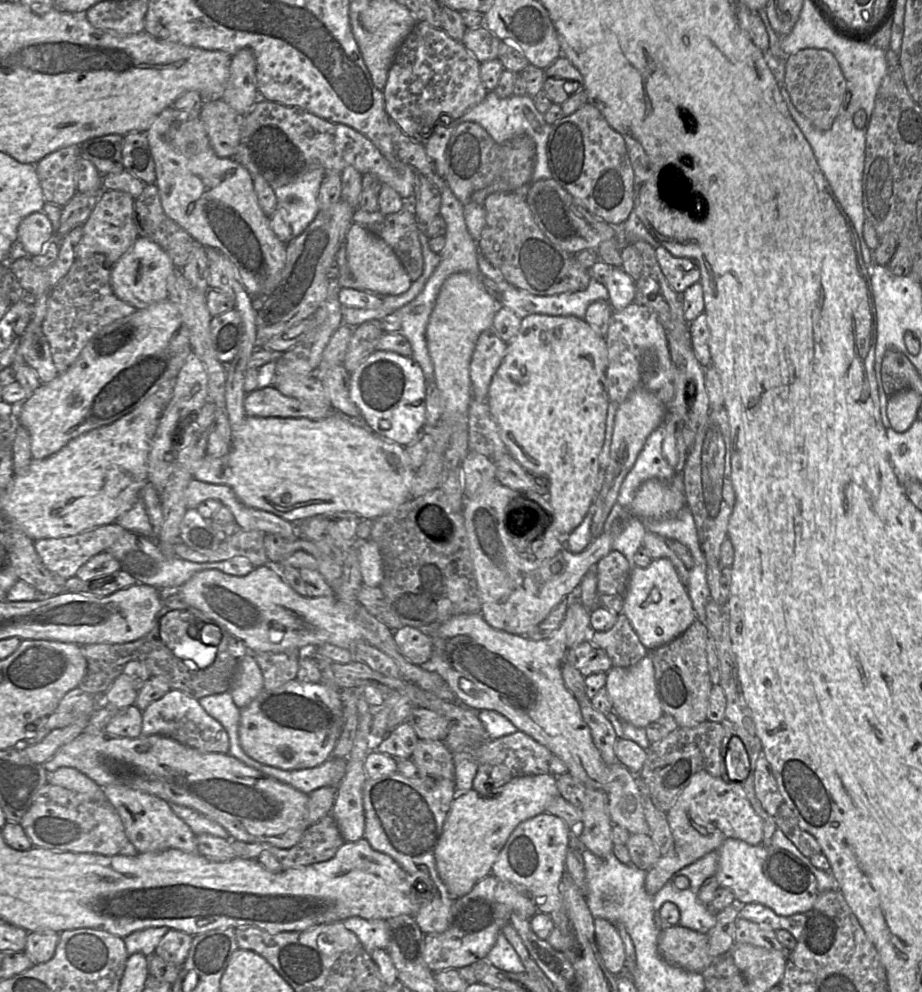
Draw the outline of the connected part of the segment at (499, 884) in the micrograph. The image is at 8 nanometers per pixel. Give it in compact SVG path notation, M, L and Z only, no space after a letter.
M490 873L477 882L466 895L454 900L448 928L444 932L424 936L423 959L433 973L471 965L486 958L502 927L509 923L512 913L531 919L537 912L536 903L523 888Z

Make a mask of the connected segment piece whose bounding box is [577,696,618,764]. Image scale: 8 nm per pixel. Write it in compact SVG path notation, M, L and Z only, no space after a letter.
M587 696L577 697L582 716L588 724L594 744L607 764L618 762L615 743L618 738L614 727L605 714L598 711Z

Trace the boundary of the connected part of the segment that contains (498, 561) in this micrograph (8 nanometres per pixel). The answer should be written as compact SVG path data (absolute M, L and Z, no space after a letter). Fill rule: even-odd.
M496 480L482 485L474 496L465 498L463 507L470 554L481 599L481 614L485 621L493 628L521 636L525 636L530 629L542 622L560 601L576 593L576 589L584 575L590 569L595 568L599 560L612 551L613 541L613 534L610 531L603 531L582 552L573 554L563 546L563 538L565 537L557 535L554 520L551 523L551 517L544 516L545 520L542 523L544 532L533 542L532 552L518 552L511 542L508 528L514 527L518 529L518 526L524 524L525 518L509 516L507 512L513 511L507 509L509 507L506 501L522 500L523 497L525 496L521 496L520 491L506 487Z

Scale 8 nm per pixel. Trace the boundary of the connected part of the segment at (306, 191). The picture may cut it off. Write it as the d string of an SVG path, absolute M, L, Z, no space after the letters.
M319 167L288 184L273 187L277 212L289 224L294 237L309 226L320 210L318 193L324 175L324 169Z

